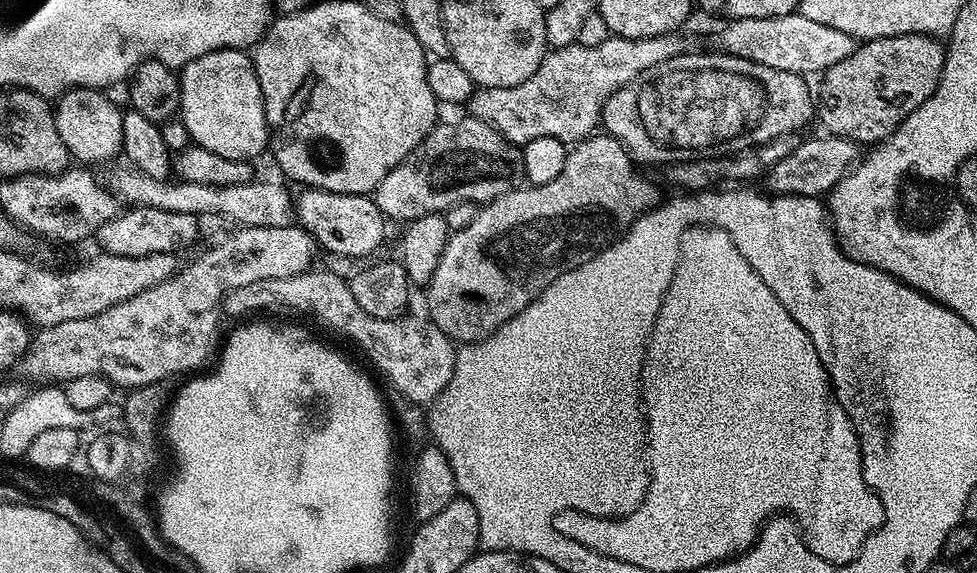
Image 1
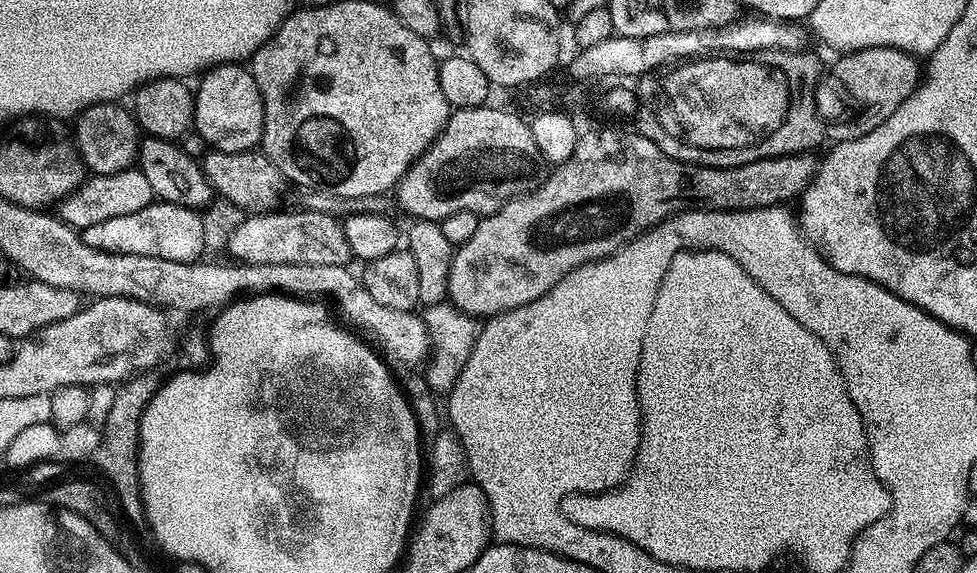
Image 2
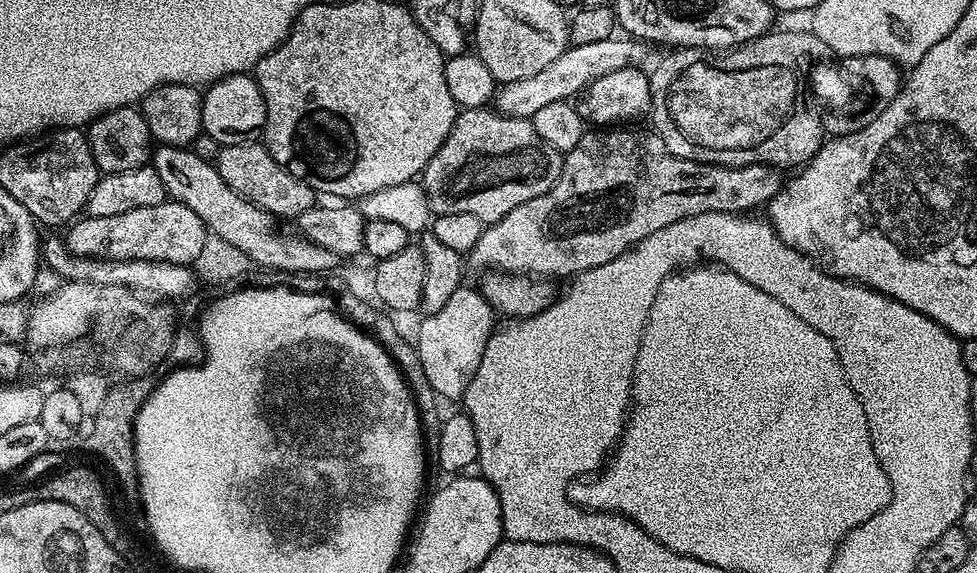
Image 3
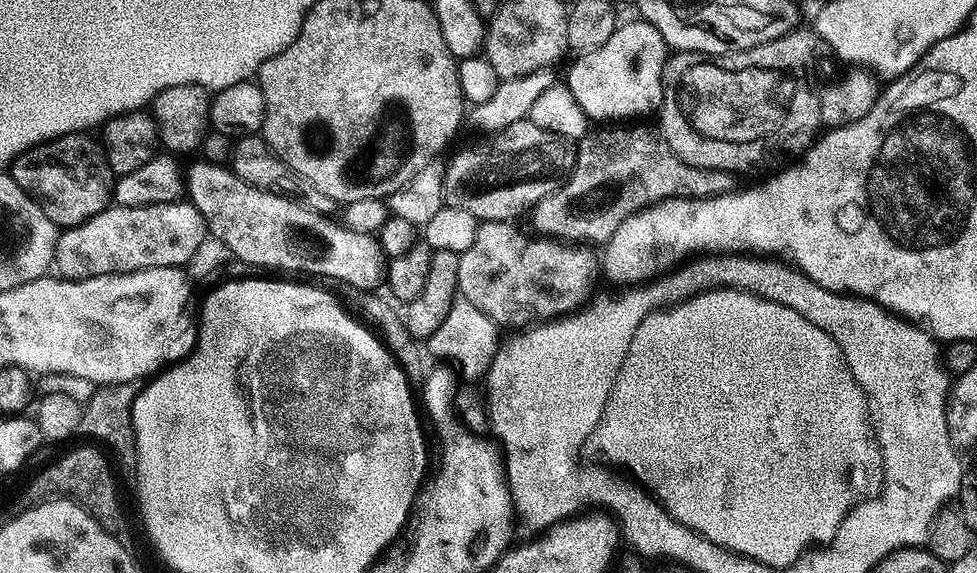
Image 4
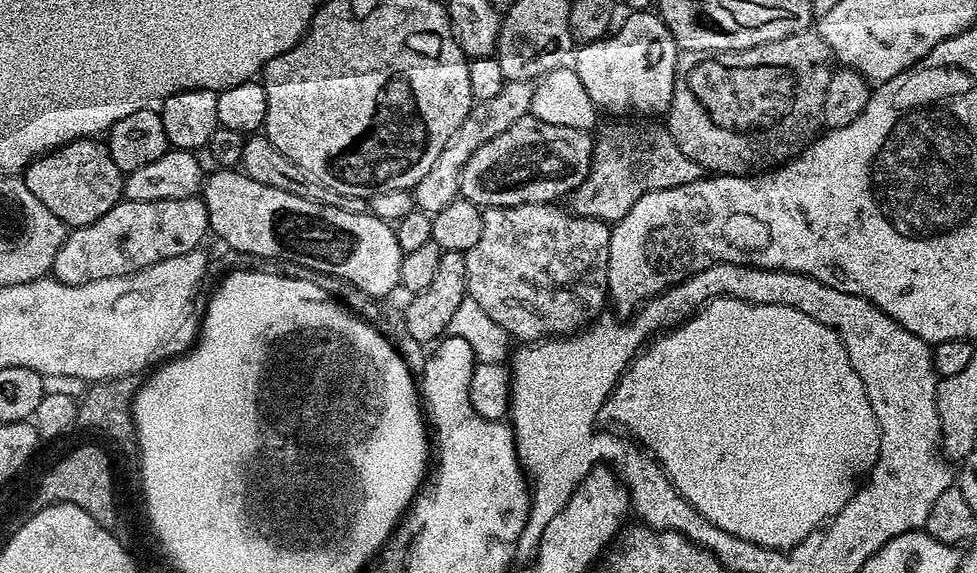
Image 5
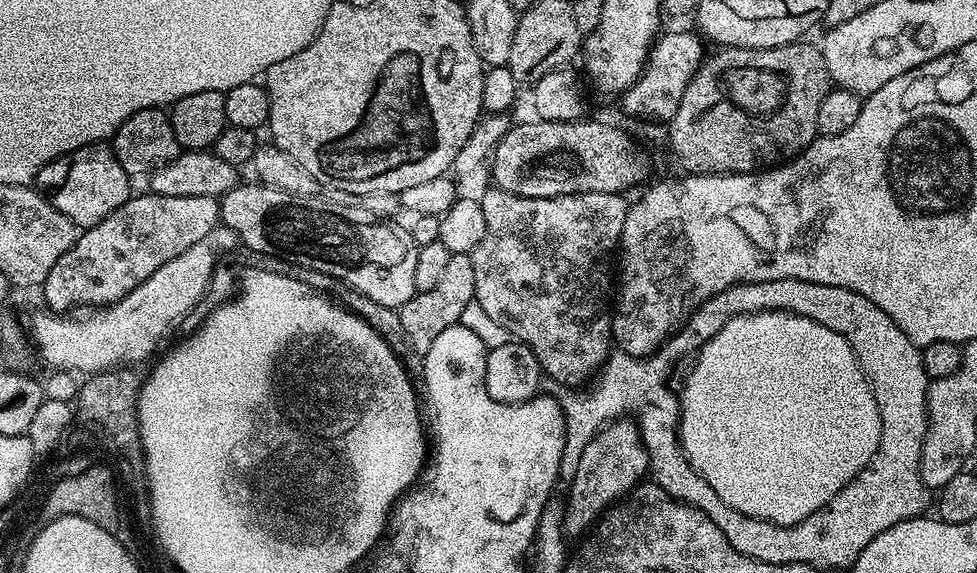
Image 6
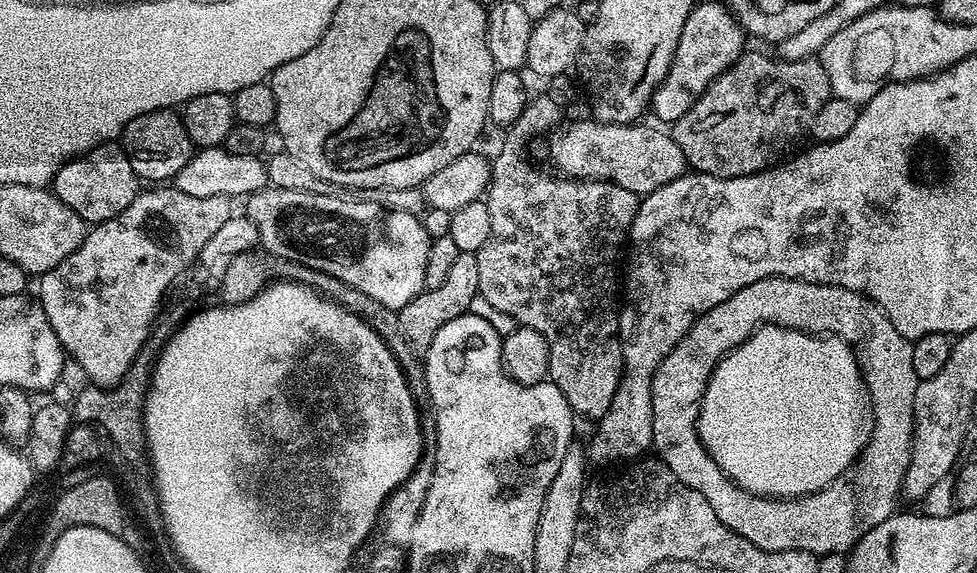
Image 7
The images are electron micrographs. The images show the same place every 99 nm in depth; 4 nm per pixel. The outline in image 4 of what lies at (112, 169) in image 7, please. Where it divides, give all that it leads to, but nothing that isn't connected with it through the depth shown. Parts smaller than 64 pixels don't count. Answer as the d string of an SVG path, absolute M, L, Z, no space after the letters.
M71 132L65 136L59 136L53 140L45 140L44 143L26 150L10 165L10 175L22 190L35 200L36 204L54 222L57 229L73 228L86 223L94 214L103 212L114 200L114 173L108 165L108 159L103 147L91 140L91 135L83 132Z

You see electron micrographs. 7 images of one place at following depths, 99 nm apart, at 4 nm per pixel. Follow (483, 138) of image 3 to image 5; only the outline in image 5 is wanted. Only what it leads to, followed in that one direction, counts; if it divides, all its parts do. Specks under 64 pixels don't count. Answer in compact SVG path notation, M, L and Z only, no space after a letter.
M531 114L518 118L510 130L502 130L498 138L490 138L486 146L478 146L474 154L470 154L470 162L460 175L460 196L485 208L513 208L523 204L547 204L559 201L559 196L567 197L587 178L592 168L593 137L570 126L550 126L550 122L542 122Z

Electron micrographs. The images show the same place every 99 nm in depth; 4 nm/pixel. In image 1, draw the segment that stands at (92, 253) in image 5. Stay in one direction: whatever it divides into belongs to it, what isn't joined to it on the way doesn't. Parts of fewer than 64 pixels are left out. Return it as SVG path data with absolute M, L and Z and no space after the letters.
M129 207L124 211L110 218L110 222L102 222L102 226L96 231L94 240L95 243L100 243L99 251L130 258L167 252L180 254L183 248L188 248L195 242L196 236L201 235L197 217L190 213L141 207Z

